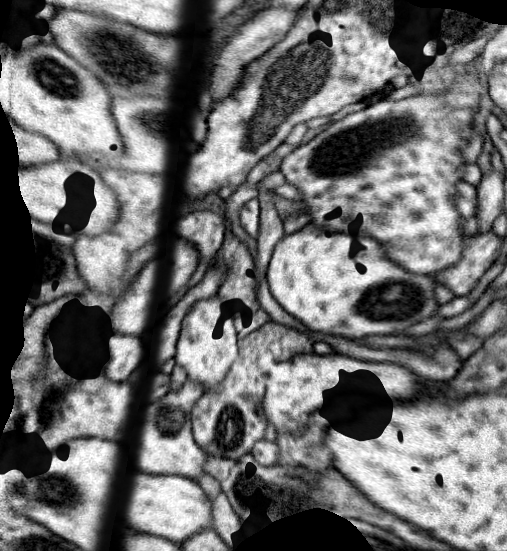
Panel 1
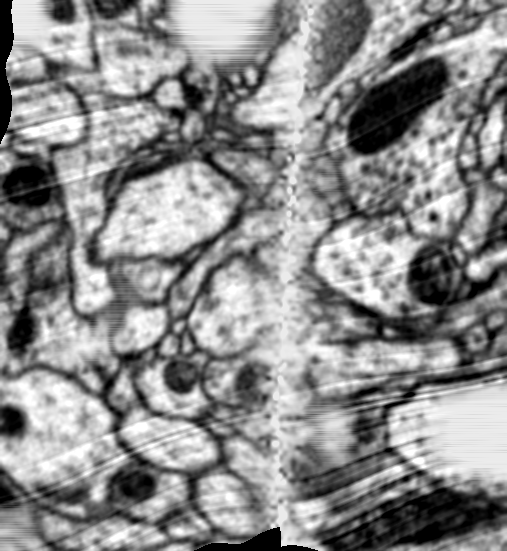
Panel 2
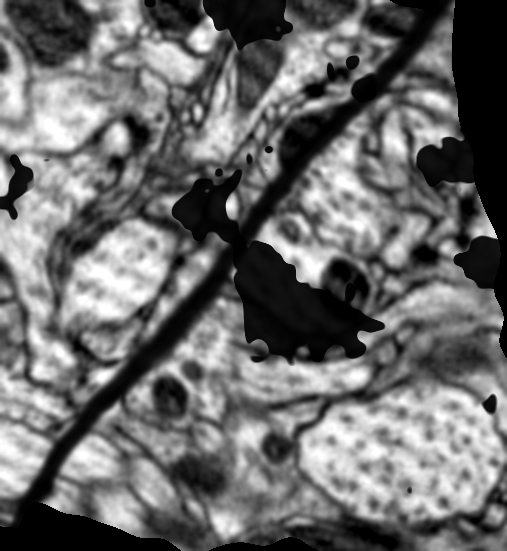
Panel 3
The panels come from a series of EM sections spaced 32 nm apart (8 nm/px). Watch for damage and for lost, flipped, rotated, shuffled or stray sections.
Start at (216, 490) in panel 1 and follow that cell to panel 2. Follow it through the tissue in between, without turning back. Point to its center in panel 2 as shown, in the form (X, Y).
(222, 430)

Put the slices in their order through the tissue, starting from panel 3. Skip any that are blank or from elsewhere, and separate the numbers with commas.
3, 2, 1

